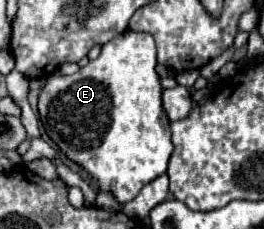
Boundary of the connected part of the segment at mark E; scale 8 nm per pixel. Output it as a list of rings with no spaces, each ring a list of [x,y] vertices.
[[[130,30],[130,42],[128,42],[126,38],[122,38],[122,36],[116,36],[114,40],[106,42],[106,44],[102,46],[102,52],[100,52],[100,56],[98,56],[96,60],[90,60],[90,62],[88,62],[84,68],[80,68],[76,74],[72,74],[72,76],[48,76],[46,86],[42,88],[42,94],[40,94],[40,100],[38,100],[40,120],[42,120],[42,124],[44,124],[46,132],[48,132],[48,136],[58,144],[58,148],[60,148],[62,152],[66,152],[68,158],[72,158],[74,162],[78,162],[102,190],[114,192],[116,200],[122,202],[122,204],[130,202],[130,200],[140,192],[140,188],[142,188],[144,184],[148,184],[150,180],[154,180],[154,178],[158,178],[160,174],[166,172],[170,154],[172,154],[172,150],[174,150],[172,140],[170,140],[170,120],[168,120],[166,110],[164,110],[164,106],[162,106],[162,84],[160,84],[160,76],[158,76],[158,72],[156,72],[156,64],[158,64],[158,60],[156,60],[156,44],[154,44],[154,38],[152,38],[150,34],[146,34],[146,32],[134,32],[134,30]]]

